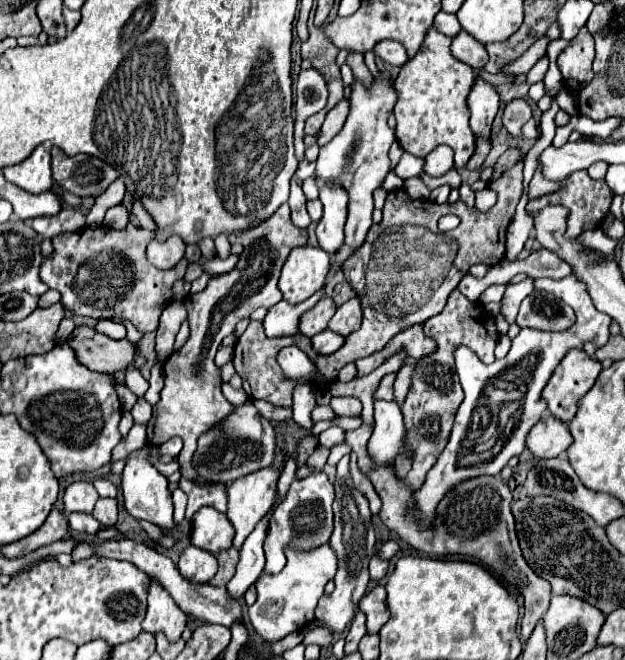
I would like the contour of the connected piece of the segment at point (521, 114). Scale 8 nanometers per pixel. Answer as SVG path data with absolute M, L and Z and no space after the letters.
M518 98L512 100L510 104L506 104L504 108L504 128L514 136L514 138L522 138L522 126L532 118L532 110L528 106L526 100Z

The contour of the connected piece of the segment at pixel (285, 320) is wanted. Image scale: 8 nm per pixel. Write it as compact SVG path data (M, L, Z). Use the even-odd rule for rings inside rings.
M322 290L316 292L316 296L310 296L306 302L300 304L288 304L286 300L280 300L276 306L272 306L264 318L264 330L270 338L278 336L290 336L298 332L298 320L300 316L314 306L322 298Z

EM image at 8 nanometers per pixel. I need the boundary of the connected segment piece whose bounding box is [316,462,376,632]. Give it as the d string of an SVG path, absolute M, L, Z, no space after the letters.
M348 462L338 464L334 488L336 488L334 532L330 536L330 544L332 544L334 552L338 554L340 564L338 564L338 572L334 578L336 590L332 592L332 596L320 598L320 604L316 608L316 620L322 620L326 624L326 628L332 632L342 632L348 626L348 622L354 618L356 606L366 592L366 586L370 580L368 578L368 562L374 556L376 534L374 534L374 526L372 526L372 512L368 508L368 500L360 490L356 490L352 476L350 476L350 464Z

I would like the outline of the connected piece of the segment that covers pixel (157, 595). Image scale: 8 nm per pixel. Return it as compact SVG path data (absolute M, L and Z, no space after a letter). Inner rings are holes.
M150 578L150 592L148 592L148 612L142 622L144 632L164 632L168 640L176 642L184 628L186 628L186 614L180 610L180 606L168 596L164 586L156 580Z

